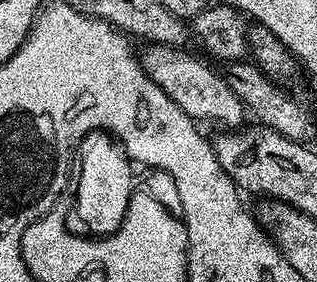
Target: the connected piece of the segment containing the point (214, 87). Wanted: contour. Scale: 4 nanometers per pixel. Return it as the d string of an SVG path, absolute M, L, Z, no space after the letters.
M148 44L145 52L139 53L140 64L146 70L146 74L174 103L181 108L191 120L203 122L209 120L212 124L221 124L219 127L224 130L236 130L245 123L246 109L244 103L230 90L227 79L220 76L211 68L213 65L207 59L199 60L191 56L184 48L171 48L161 44Z

